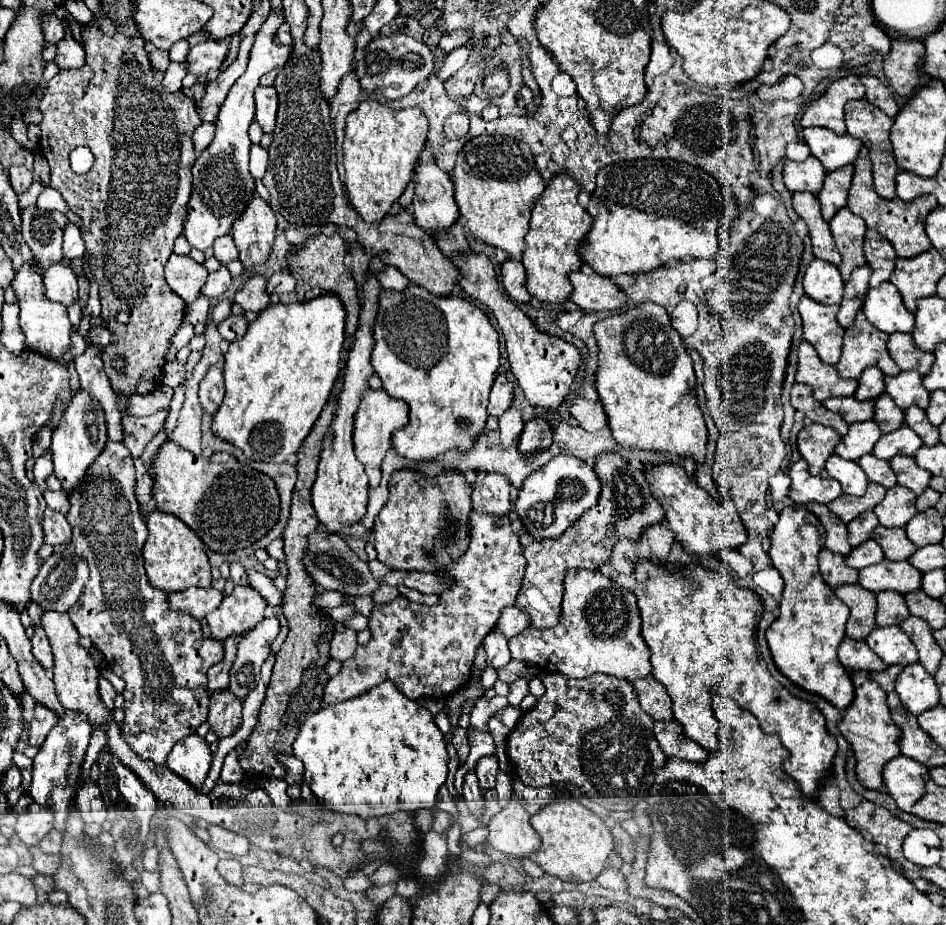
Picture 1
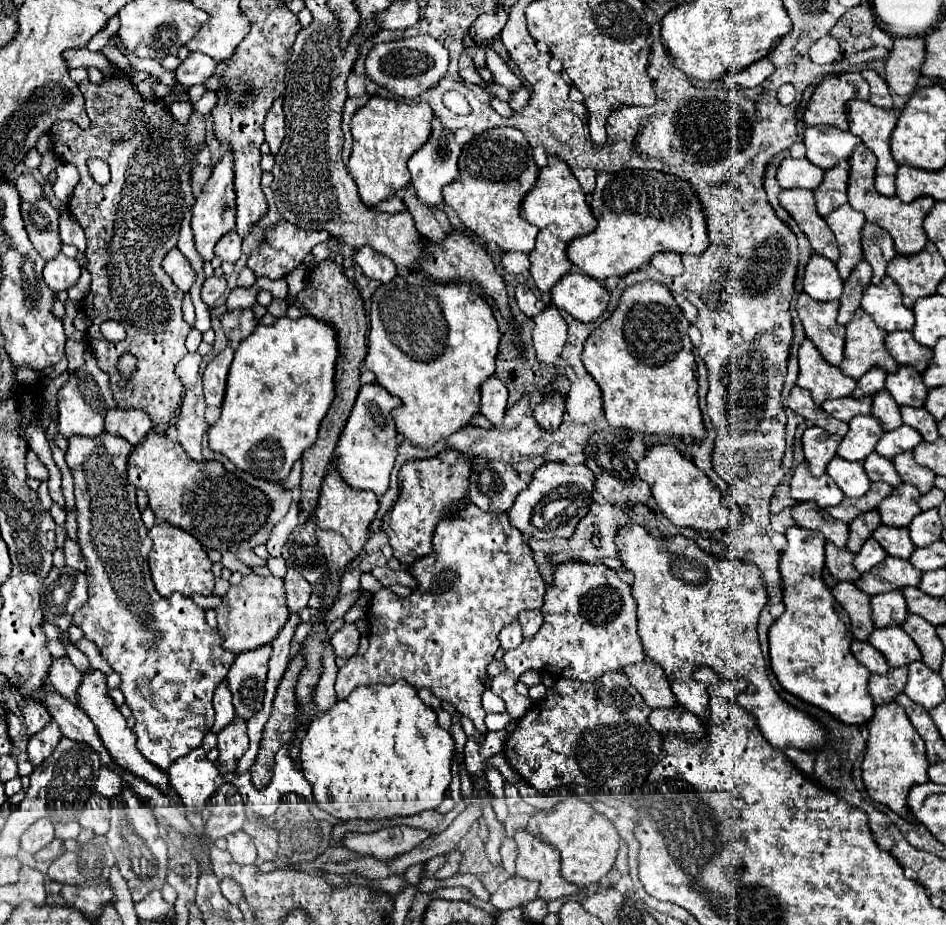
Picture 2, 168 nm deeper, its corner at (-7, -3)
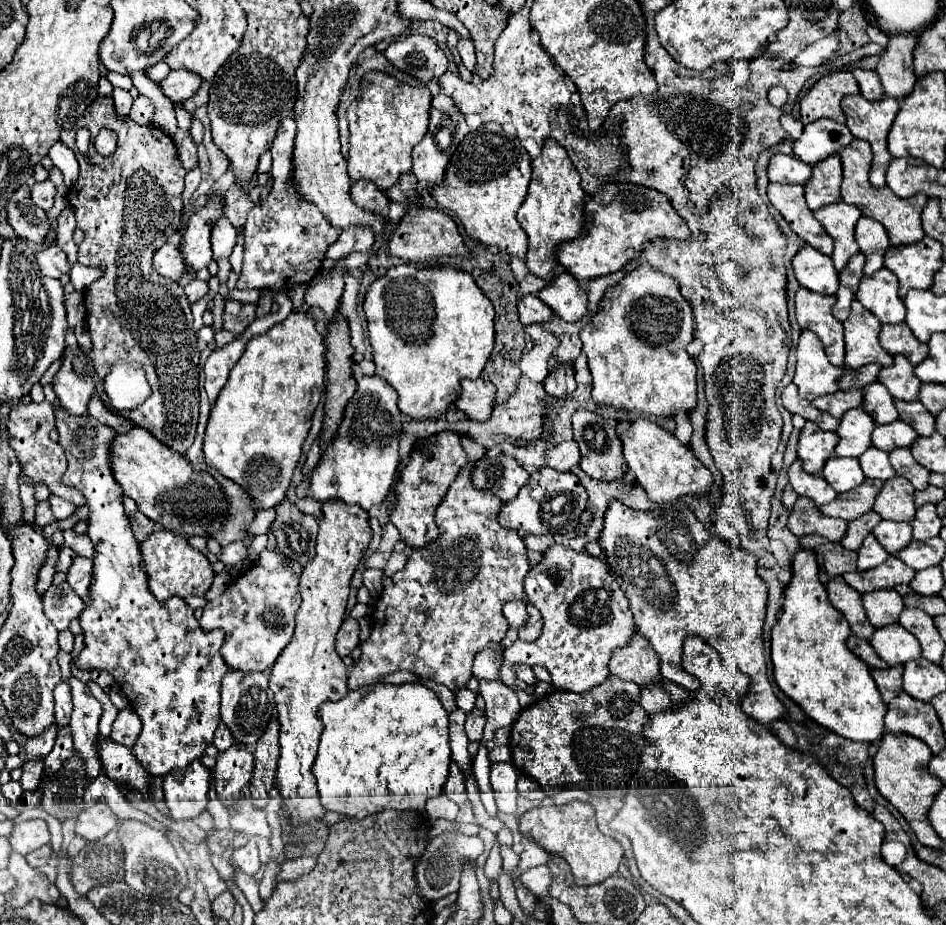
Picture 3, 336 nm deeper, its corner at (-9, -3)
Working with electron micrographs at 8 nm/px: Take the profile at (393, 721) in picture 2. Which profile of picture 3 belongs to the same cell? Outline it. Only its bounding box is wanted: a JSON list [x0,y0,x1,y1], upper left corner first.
[312,682,452,818]

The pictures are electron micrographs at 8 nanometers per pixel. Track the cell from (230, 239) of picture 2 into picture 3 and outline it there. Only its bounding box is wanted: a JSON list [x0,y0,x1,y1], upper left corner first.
[210,216,236,258]

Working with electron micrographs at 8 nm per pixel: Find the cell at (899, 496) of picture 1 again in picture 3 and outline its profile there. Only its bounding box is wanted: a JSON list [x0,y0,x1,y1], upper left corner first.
[874,476,916,522]

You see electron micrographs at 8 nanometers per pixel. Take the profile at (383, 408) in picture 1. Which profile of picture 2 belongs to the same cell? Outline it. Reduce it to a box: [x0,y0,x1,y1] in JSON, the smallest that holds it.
[336,384,400,496]

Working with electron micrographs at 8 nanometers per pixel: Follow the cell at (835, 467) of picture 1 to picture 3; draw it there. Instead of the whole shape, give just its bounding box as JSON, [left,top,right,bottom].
[822,456,866,492]

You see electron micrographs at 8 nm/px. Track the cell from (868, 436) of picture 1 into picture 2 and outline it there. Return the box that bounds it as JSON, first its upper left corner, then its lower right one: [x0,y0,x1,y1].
[838,416,884,462]

